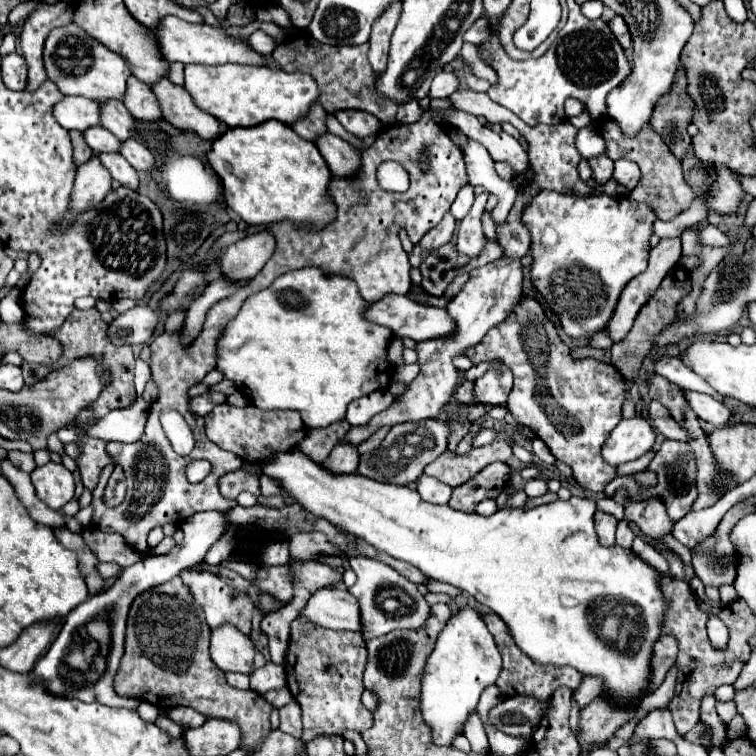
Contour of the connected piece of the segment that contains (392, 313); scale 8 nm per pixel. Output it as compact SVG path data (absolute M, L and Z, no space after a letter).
M389 294L381 302L375 302L375 306L369 306L369 310L365 312L365 318L375 322L375 324L391 328L401 338L411 338L415 342L425 342L425 340L431 340L431 338L449 338L449 336L455 334L455 322L447 314L447 310L413 302L407 296Z

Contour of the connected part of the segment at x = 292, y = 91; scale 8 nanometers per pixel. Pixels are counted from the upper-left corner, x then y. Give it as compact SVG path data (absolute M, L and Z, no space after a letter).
M185 66L185 88L199 108L225 122L231 128L249 128L267 120L279 120L287 126L309 114L309 108L319 98L317 82L303 72L283 72L269 66Z

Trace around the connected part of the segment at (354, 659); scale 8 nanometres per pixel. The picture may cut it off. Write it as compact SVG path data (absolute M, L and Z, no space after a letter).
M297 618L289 628L289 646L285 656L287 688L303 712L303 742L317 736L341 736L345 730L365 732L373 726L373 714L362 704L363 670L367 648L361 634L337 632Z

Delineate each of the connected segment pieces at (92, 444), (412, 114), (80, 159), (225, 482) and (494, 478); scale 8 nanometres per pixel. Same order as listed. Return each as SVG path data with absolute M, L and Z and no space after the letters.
M83 436L77 444L83 448L81 458L77 460L79 472L81 472L81 480L83 480L83 486L91 490L91 486L97 486L101 470L111 462L111 458L105 452L107 442L91 440L91 438Z
M415 100L415 102L407 102L407 106L401 104L395 118L401 124L413 124L413 122L417 122L421 118L421 114L423 114L423 110L419 106L419 100Z
M71 130L69 134L71 134L71 142L73 142L73 146L75 146L73 158L75 158L75 164L79 166L79 164L83 164L83 162L87 162L87 160L91 158L91 148L87 146L87 142L85 142L85 138L83 138L83 132Z
M245 468L227 472L225 476L219 478L219 492L225 498L237 498L237 494L243 490L259 492L259 476L261 476L261 472L253 472L253 470L245 470Z
M495 462L491 466L485 466L485 470L473 476L469 482L453 488L449 506L453 510L473 512L481 500L497 498L497 494L501 494L505 484L509 482L511 474L513 470L505 462Z

